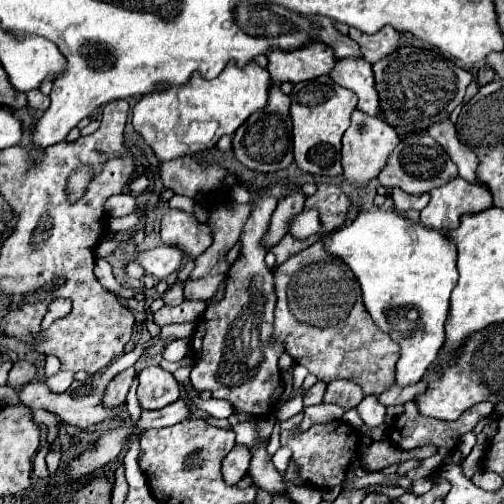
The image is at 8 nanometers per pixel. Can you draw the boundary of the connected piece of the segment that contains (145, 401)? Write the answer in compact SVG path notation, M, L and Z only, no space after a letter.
M148 366L140 372L138 402L144 410L164 408L180 398L180 384L172 372L160 366Z

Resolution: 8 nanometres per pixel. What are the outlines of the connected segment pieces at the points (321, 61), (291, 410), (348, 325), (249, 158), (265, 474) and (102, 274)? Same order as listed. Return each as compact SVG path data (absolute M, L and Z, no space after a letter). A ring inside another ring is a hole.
M310 42L310 46L286 54L282 54L282 50L270 50L266 56L270 60L268 72L276 82L296 84L302 80L312 80L322 74L330 74L336 66L334 50L324 42Z
M300 394L300 396L296 396L294 400L284 402L284 404L282 404L282 408L278 408L278 410L276 410L274 418L276 418L276 422L278 422L278 424L282 424L282 422L290 420L292 416L296 416L298 412L302 412L302 408L304 408L304 404L302 404L302 394Z
M322 242L290 256L284 264L274 268L276 282L276 310L272 340L282 344L296 364L308 368L318 380L332 382L346 378L362 386L364 394L382 394L394 384L394 368L400 358L400 346L382 334L366 308L362 306L360 286L350 274L348 266L322 250ZM330 262L330 264L326 264ZM320 372L332 372L320 374Z
M272 86L270 102L268 102L268 108L264 110L264 116L258 122L248 120L248 126L244 124L236 130L236 134L232 136L232 150L234 150L234 156L246 168L264 172L264 174L272 174L272 172L280 172L280 170L288 168L294 162L292 142L290 142L292 122L290 122L288 110L290 110L290 98L286 94L282 94L278 86Z
M264 446L252 452L252 462L250 462L250 476L252 482L258 484L262 490L268 494L286 494L286 484L282 480L282 474L272 466L270 456L266 454Z
M100 258L96 261L94 273L101 285L107 290L126 299L132 299L134 297L133 290L126 289L117 283L112 273L112 267L105 258Z

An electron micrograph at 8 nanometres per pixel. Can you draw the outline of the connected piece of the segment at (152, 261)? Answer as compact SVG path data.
M158 246L154 250L144 250L136 254L136 262L144 268L146 274L164 280L168 274L176 272L182 262L182 252L174 246Z

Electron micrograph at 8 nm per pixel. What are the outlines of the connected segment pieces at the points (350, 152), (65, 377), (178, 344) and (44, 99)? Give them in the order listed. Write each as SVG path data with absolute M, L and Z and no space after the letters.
M354 110L352 124L342 138L342 178L354 186L366 186L368 182L380 176L398 142L400 142L400 136L384 120L368 116L360 110Z
M60 370L54 376L47 379L47 386L54 393L63 393L74 381L74 375L75 373L71 371Z
M184 338L184 340L174 340L174 342L170 342L170 344L164 346L162 356L164 356L168 362L176 362L176 360L182 360L182 358L186 356L188 348L190 348L190 340L186 340L186 338Z
M30 90L28 94L28 106L30 108L34 108L34 110L46 110L48 106L50 106L50 98L48 96L44 96L40 90Z

